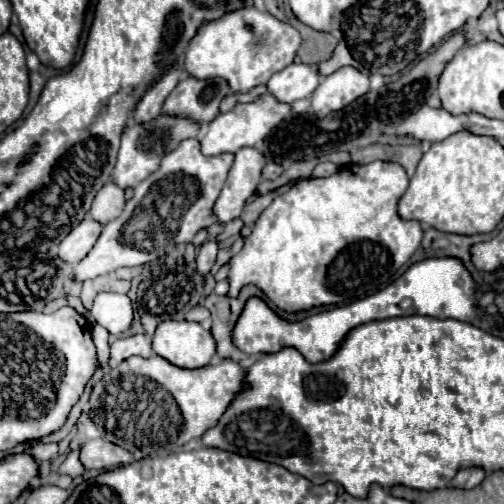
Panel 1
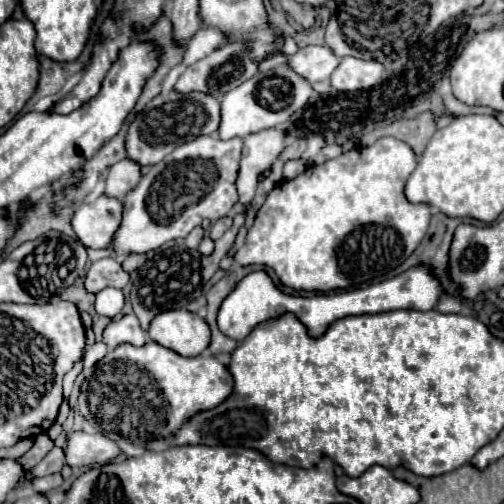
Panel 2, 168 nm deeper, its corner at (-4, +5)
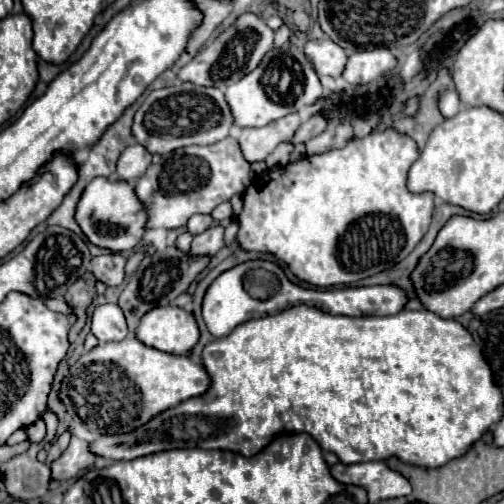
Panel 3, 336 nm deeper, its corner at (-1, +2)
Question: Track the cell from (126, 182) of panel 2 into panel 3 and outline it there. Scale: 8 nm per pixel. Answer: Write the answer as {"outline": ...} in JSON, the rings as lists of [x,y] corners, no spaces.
{"outline":[[[129,144],[117,162],[117,176],[127,182],[137,180],[145,174],[149,164],[151,164],[149,150],[139,144]]]}

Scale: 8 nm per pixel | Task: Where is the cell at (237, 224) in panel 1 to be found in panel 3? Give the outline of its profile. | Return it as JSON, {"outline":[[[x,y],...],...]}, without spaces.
{"outline":[[[211,226],[209,230],[205,230],[203,234],[193,236],[191,242],[191,250],[187,252],[187,256],[213,256],[221,246],[223,246],[223,226]]]}

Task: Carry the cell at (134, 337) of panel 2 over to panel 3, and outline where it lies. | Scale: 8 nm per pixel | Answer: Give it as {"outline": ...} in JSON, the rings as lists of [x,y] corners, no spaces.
{"outline":[[[101,304],[93,310],[91,332],[99,338],[99,342],[123,340],[127,336],[125,316],[117,304]]]}

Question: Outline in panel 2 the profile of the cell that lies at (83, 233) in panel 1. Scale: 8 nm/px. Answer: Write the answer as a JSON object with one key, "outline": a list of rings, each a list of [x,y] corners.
{"outline":[[[98,197],[94,203],[90,205],[82,205],[74,217],[72,217],[72,229],[78,237],[78,241],[88,247],[88,249],[106,249],[112,241],[112,235],[114,231],[118,229],[120,225],[120,219],[122,219],[122,203],[118,199],[112,199],[112,197]]]}

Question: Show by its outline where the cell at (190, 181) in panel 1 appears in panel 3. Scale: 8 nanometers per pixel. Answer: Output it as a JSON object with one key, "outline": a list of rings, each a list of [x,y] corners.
{"outline":[[[225,138],[213,146],[185,146],[159,156],[159,160],[155,160],[135,184],[135,192],[139,200],[145,204],[145,210],[149,212],[147,228],[179,228],[185,226],[189,216],[193,214],[209,214],[221,202],[245,192],[245,188],[251,184],[249,172],[249,162],[243,158],[239,142],[235,138]]]}

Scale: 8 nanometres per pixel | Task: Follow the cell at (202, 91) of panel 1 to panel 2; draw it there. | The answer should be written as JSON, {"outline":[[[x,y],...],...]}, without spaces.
{"outline":[[[226,43],[224,47],[216,49],[214,53],[210,53],[208,57],[196,61],[194,65],[190,65],[178,79],[174,91],[178,93],[190,93],[190,91],[202,91],[202,93],[210,93],[218,99],[222,99],[230,89],[242,85],[246,79],[254,77],[256,75],[256,69],[258,65],[252,63],[248,59],[248,53],[244,49],[242,43]]]}

